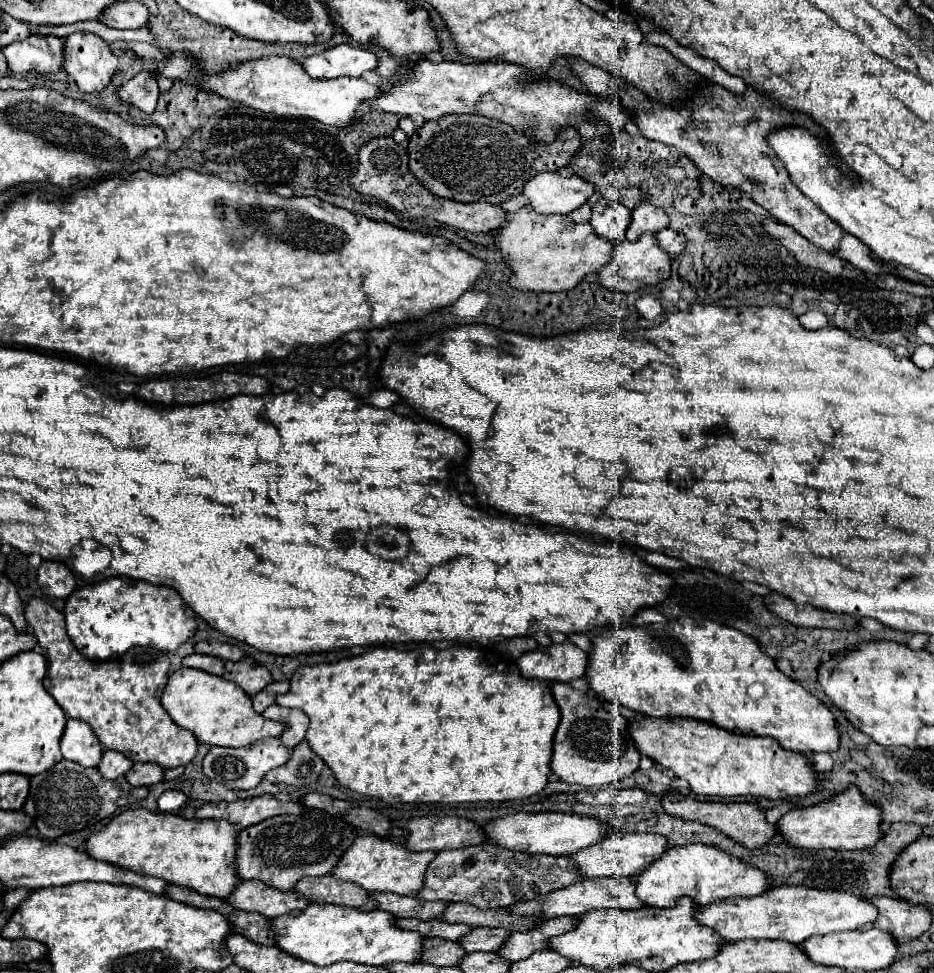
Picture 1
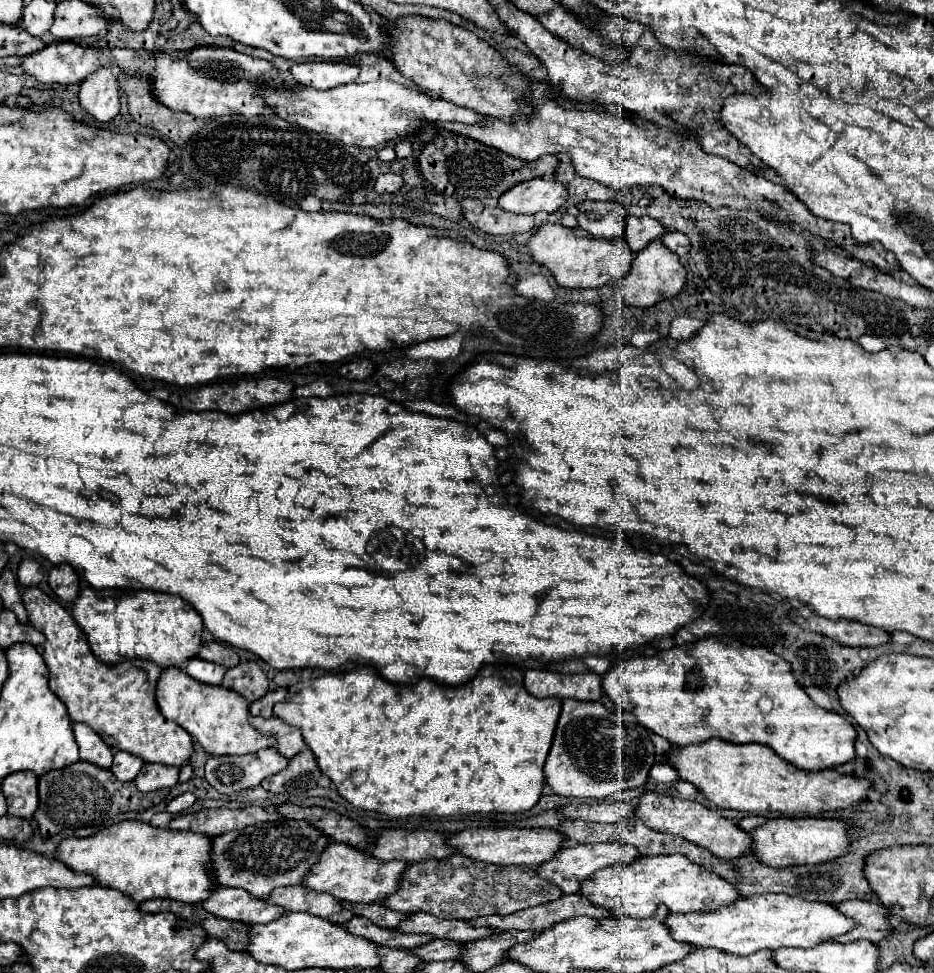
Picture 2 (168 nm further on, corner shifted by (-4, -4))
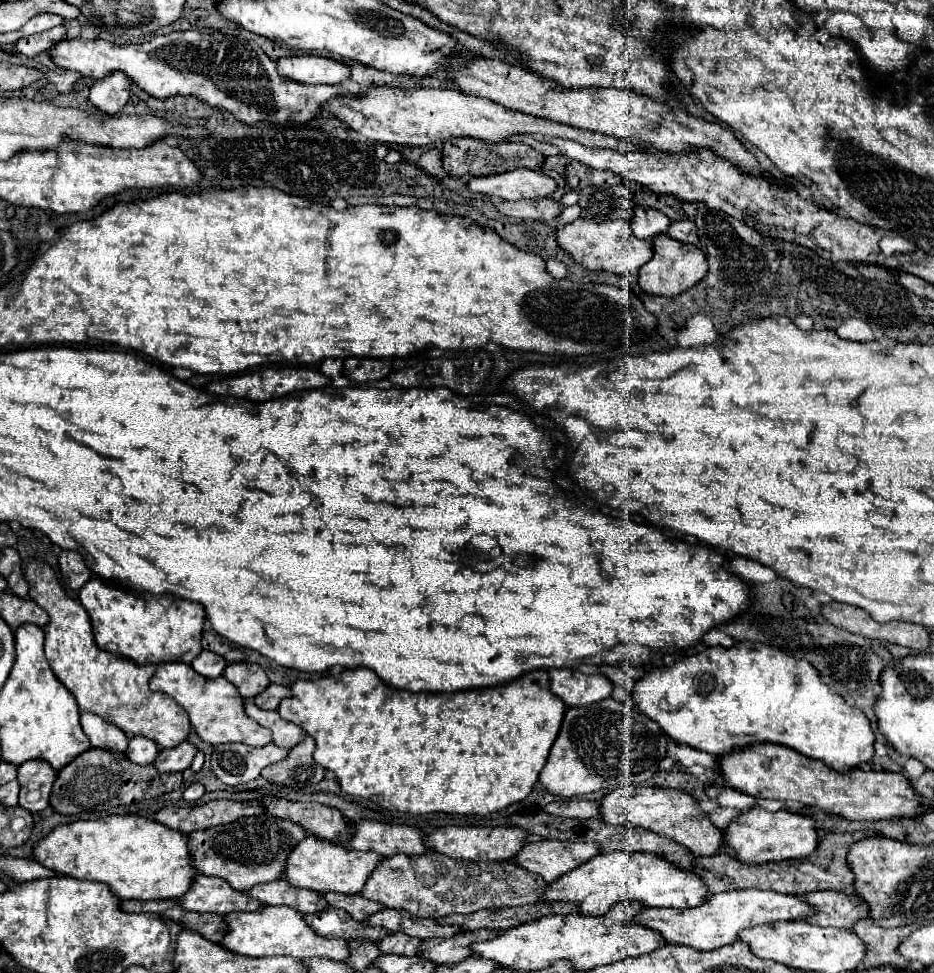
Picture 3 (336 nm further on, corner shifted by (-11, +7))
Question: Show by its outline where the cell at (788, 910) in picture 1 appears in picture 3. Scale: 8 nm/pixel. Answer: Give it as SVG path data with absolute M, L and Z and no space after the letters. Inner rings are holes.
M739 889L739 891L711 895L703 905L693 907L693 909L647 907L641 911L641 915L635 919L635 923L659 931L667 943L689 945L699 951L711 951L711 949L719 949L719 947L739 939L739 931L743 931L743 929L749 929L755 925L765 925L765 923L775 923L775 921L805 919L811 915L815 915L815 909L809 903L805 903L803 897L785 895L785 893L777 893L777 891Z

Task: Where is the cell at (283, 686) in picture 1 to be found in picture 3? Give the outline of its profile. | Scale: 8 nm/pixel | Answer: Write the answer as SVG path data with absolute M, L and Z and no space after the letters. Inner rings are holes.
M271 683L263 693L259 693L255 697L255 705L261 707L261 709L277 709L277 705L281 703L281 699L285 699L287 695L291 695L291 689L289 687Z

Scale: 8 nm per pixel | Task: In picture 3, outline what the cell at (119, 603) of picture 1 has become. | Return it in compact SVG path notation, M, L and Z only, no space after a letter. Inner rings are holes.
M93 577L83 585L79 601L91 617L95 643L103 651L123 655L135 663L191 663L201 653L201 631L205 623L205 609L201 603L173 595L125 591L109 585L101 577Z

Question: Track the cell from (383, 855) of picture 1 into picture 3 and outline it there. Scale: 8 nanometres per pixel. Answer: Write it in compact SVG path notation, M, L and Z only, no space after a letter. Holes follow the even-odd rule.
M313 835L305 837L287 857L285 863L285 879L295 887L307 887L315 889L319 893L337 891L345 895L357 895L363 891L363 883L367 883L367 875L383 861L385 857L373 855L373 851L347 851L343 845L327 843L325 839L315 839Z

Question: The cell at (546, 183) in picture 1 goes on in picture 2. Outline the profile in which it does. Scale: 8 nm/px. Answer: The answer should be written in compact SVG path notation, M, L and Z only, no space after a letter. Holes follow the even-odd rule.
M532 178L518 186L512 186L498 198L498 208L506 212L536 214L556 212L564 206L568 190L552 178Z

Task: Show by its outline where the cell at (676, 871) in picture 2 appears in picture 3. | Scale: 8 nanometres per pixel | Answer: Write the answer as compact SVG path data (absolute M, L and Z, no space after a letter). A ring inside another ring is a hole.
M601 853L577 869L565 873L561 879L553 881L543 899L551 901L575 901L581 905L583 915L603 915L615 903L621 901L641 901L647 907L677 907L689 909L697 907L711 893L707 891L707 883L699 879L699 875L691 871L683 871L675 867L675 863L667 863L667 859L659 859L659 855L651 853Z

